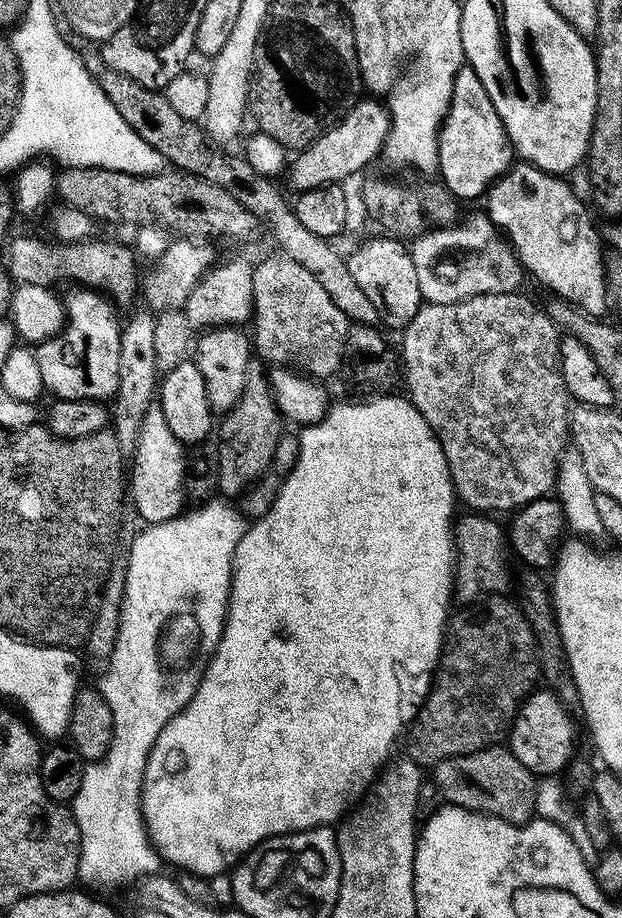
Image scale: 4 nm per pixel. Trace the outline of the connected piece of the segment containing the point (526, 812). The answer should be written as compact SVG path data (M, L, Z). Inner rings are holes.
M497 746L478 750L474 754L462 754L454 758L446 758L434 766L436 772L436 788L445 796L447 803L453 808L465 808L471 812L478 812L482 816L497 816L507 824L526 824L536 816L536 785L537 777L533 776L518 758L506 746Z

